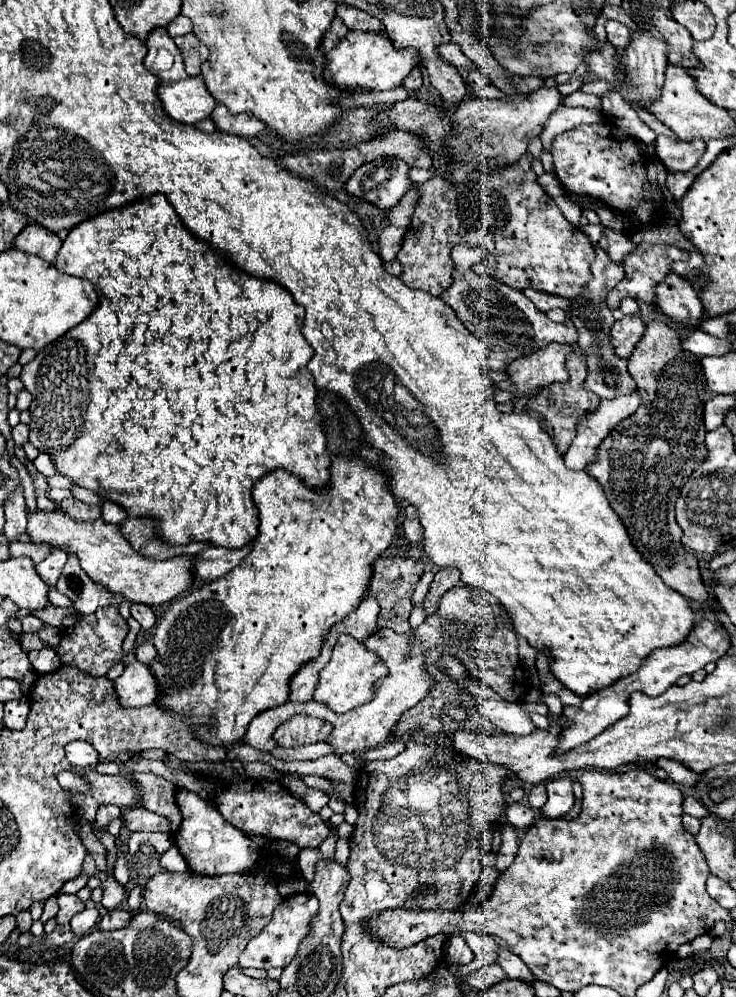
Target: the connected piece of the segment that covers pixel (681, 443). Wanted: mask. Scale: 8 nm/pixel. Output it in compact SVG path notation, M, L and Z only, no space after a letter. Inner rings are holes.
M655 318L629 358L629 374L641 392L641 406L625 418L599 444L597 460L587 464L585 472L605 490L611 508L625 524L633 546L655 568L663 582L699 604L711 600L703 586L699 564L681 544L681 528L675 522L675 500L683 482L705 458L703 396L705 378L697 364L679 364L679 328Z

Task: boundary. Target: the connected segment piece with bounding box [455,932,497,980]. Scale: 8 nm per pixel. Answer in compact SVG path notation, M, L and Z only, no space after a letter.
M455 932L455 934L463 936L467 946L475 954L475 960L471 964L458 965L457 976L461 976L465 980L471 970L477 970L481 966L489 966L489 964L495 962L495 958L497 958L497 944L493 942L491 936L479 934L479 932Z

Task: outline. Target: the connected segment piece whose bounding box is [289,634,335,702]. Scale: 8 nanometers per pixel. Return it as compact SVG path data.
M329 634L325 638L325 644L323 644L323 650L317 658L309 660L307 664L303 664L291 678L289 682L289 700L291 702L309 702L313 700L313 694L315 694L315 688L319 684L319 672L323 670L323 666L327 664L327 658L331 656L331 650L335 644L329 642Z

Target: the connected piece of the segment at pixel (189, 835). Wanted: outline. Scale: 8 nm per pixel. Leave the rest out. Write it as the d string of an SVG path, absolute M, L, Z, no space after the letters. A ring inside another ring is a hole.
M177 788L175 798L183 814L183 822L175 834L175 844L193 872L207 874L207 876L219 876L219 874L231 874L231 872L243 874L255 866L259 858L259 846L251 838L247 838L239 828L231 826L219 814L219 810L215 810L199 794L185 788Z

